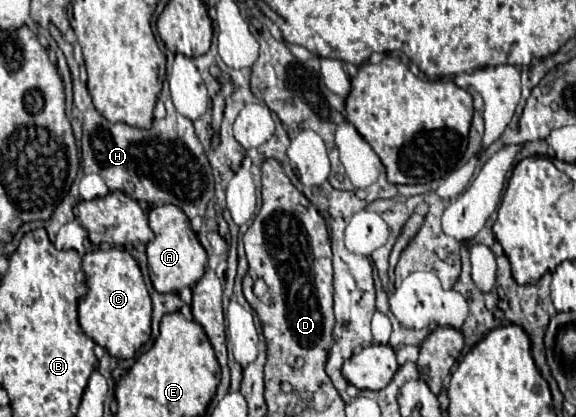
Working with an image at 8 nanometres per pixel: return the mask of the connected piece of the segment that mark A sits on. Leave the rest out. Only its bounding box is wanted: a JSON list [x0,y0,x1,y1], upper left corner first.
[147,204,207,294]

